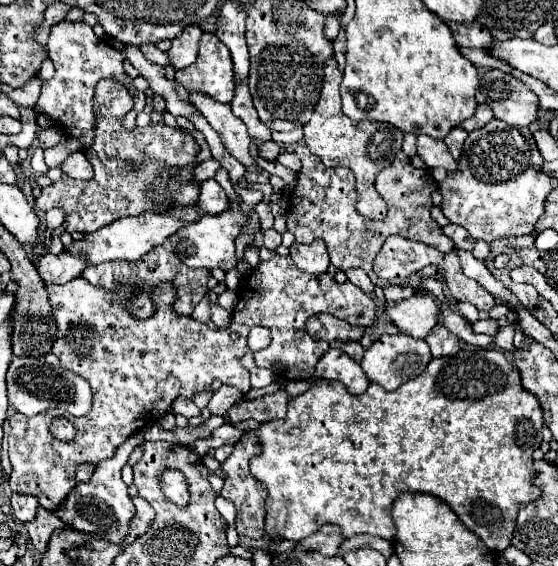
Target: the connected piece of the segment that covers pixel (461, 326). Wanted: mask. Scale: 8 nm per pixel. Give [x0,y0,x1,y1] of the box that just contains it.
[438,307,492,347]

